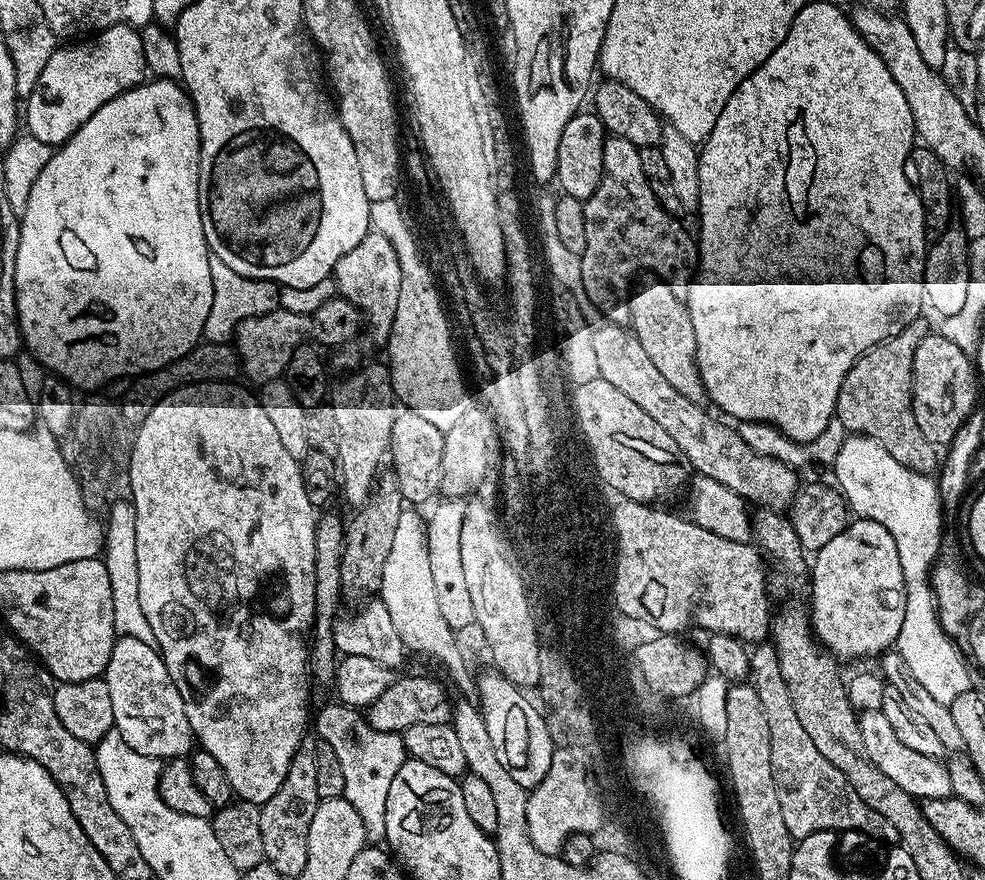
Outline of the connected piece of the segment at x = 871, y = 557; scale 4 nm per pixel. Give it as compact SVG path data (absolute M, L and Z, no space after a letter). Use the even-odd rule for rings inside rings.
M863 518L851 521L841 534L814 554L810 566L810 619L813 635L837 659L877 657L891 649L901 633L906 614L905 579L898 548L884 526Z

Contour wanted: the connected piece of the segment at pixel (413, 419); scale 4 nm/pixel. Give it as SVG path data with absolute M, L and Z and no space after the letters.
M397 407L392 427L390 464L392 460L391 471L398 482L398 490L409 505L420 506L416 504L426 503L435 492L441 491L444 433L445 429L434 426L413 408Z

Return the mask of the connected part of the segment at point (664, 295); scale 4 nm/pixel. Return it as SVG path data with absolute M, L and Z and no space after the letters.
M652 278L649 284L644 284L631 293L628 306L631 316L630 330L642 342L642 347L646 349L646 354L650 362L654 362L654 367L662 373L662 378L674 386L684 398L690 398L690 402L703 405L708 400L708 391L702 382L702 374L696 365L696 335L694 334L694 322L690 322L685 301L676 297L676 292L671 287L671 283L659 278Z

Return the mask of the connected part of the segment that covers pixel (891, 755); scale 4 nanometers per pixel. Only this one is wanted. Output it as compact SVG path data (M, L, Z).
M884 712L863 713L860 716L860 729L862 730L862 742L866 742L866 750L870 758L874 758L874 766L878 766L878 770L882 770L882 774L886 774L890 782L902 786L906 794L917 797L921 801L952 795L947 763L934 756L918 754L918 750L910 750L906 742L898 742L894 726L890 726Z

